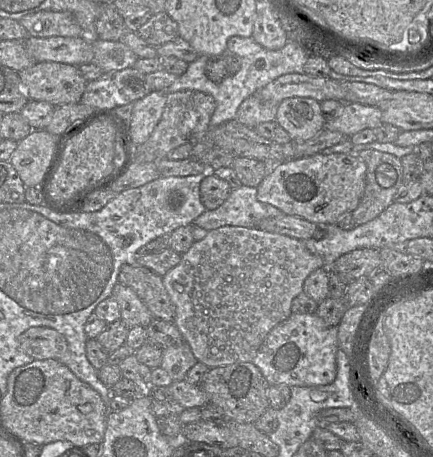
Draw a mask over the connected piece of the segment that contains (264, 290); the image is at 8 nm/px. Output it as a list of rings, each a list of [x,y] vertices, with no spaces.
[[[223,226],[209,230],[203,239],[194,241],[162,281],[175,306],[173,323],[197,361],[210,369],[252,362],[270,331],[292,314],[292,301],[303,292],[306,278],[324,266],[322,257],[311,253],[303,240],[258,228]]]

